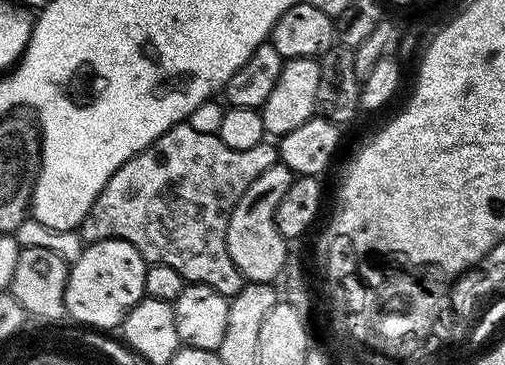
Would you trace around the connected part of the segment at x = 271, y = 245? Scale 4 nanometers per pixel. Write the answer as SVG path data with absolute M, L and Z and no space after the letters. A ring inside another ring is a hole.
M280 162L273 164L248 190L244 190L244 198L236 202L228 222L228 254L232 262L242 272L247 281L255 284L268 284L277 281L283 275L286 260L286 241L276 230L274 215L276 206L280 206L280 198L288 194L288 186L295 180L293 172L289 172Z

